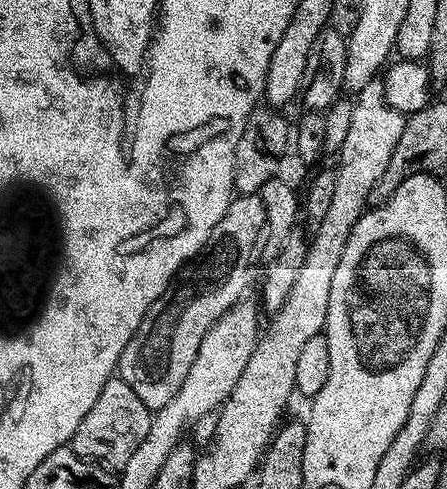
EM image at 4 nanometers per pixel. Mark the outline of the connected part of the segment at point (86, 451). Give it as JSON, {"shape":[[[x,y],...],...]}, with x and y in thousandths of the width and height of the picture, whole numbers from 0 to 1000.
{"shape":[[[257,767],[233,783],[233,800],[224,800],[215,824],[206,824],[206,840],[179,857],[179,873],[170,873],[166,896],[152,904],[154,916],[197,943],[217,943],[237,955],[280,955],[304,914],[322,906],[338,851],[340,840],[322,816],[313,816],[313,808],[304,808],[273,771]]]}

